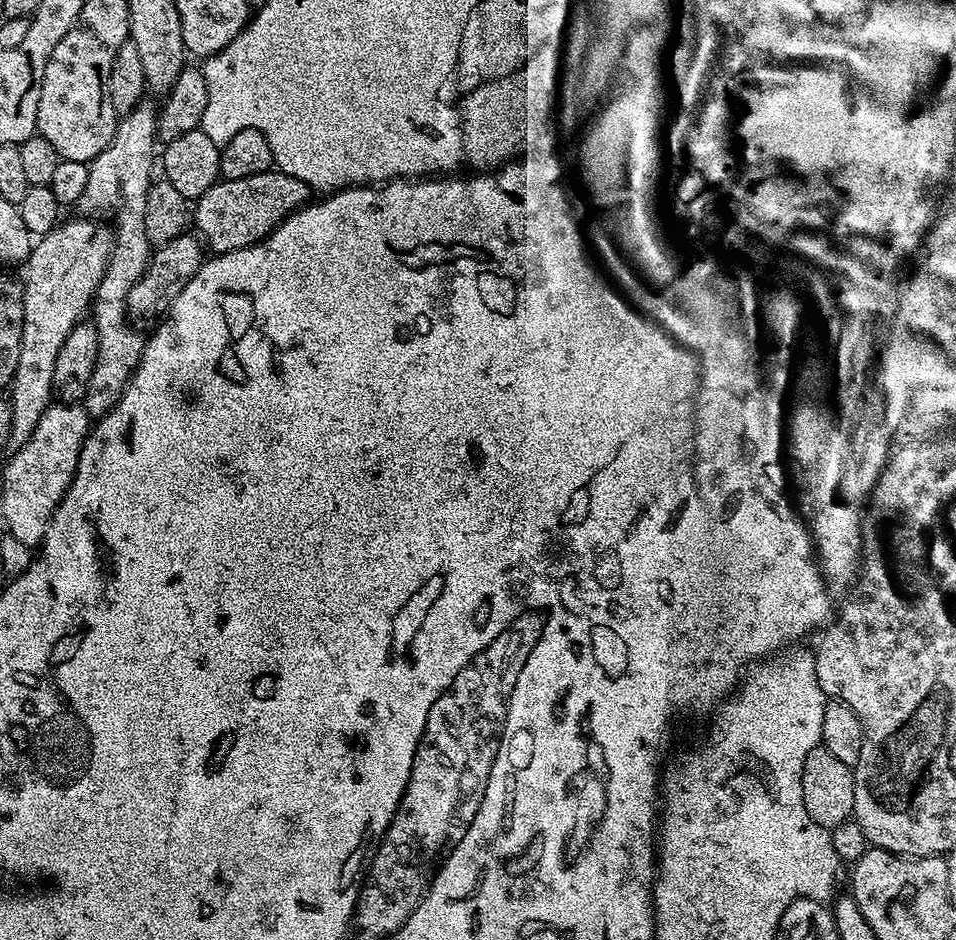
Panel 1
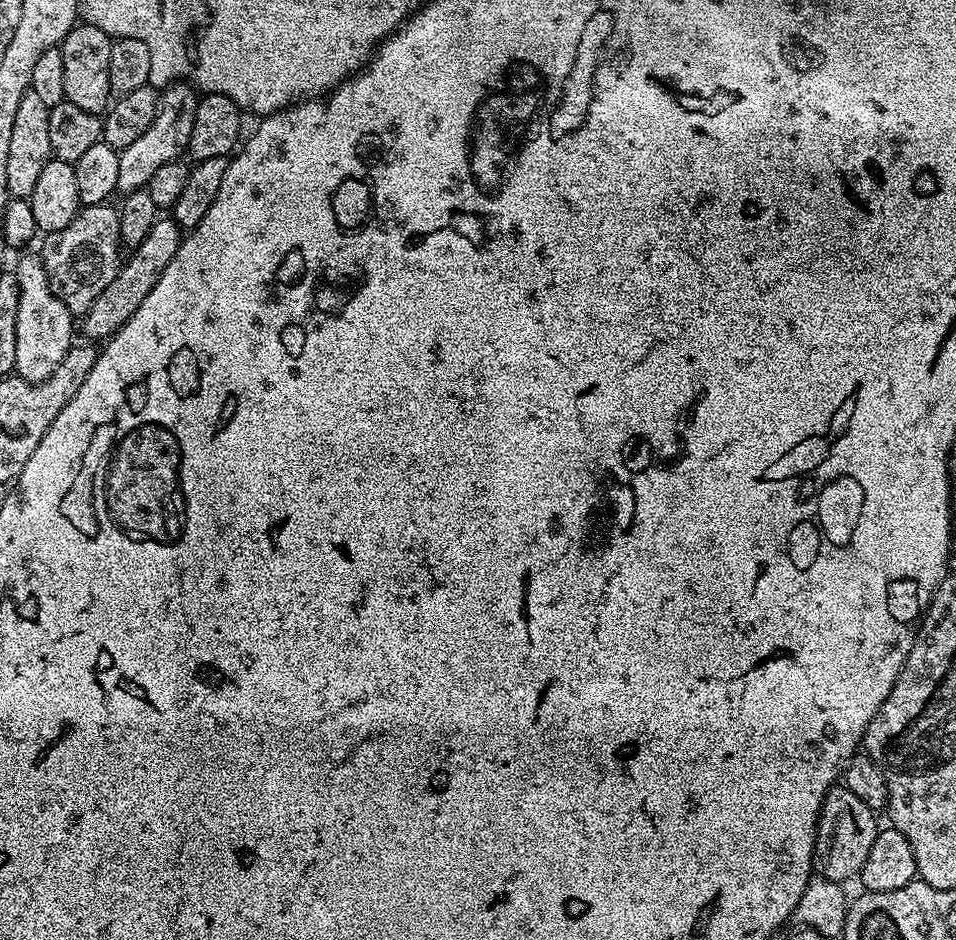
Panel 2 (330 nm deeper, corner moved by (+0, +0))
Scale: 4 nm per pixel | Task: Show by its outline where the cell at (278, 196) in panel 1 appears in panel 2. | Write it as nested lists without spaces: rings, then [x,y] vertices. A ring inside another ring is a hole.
[[[158,218],[154,222],[150,234],[146,234],[146,238],[139,246],[131,251],[129,256],[132,257],[129,260],[127,257],[121,263],[120,270],[110,282],[110,286],[106,286],[106,290],[102,290],[102,294],[98,294],[98,298],[94,298],[90,310],[82,318],[85,341],[107,341],[108,337],[113,336],[119,328],[126,326],[126,322],[134,314],[134,310],[138,310],[138,306],[142,306],[142,298],[146,298],[146,294],[150,294],[150,290],[154,290],[154,282],[158,282],[158,278],[164,273],[166,266],[170,266],[170,258],[174,258],[174,254],[178,254],[181,239],[182,229],[175,220]]]

